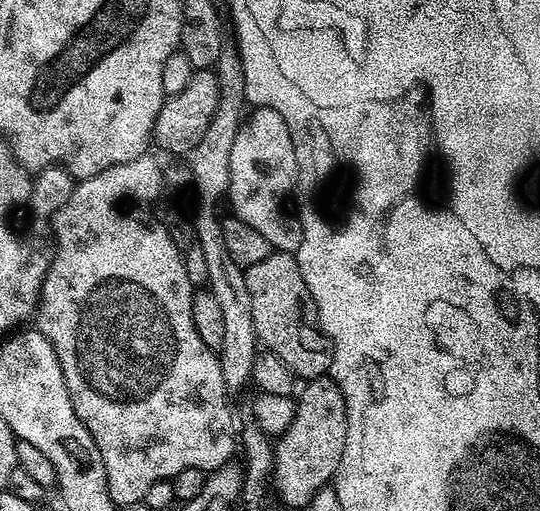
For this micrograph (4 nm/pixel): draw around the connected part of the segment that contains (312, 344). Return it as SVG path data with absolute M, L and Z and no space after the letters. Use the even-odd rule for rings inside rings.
M271 250L264 261L245 268L248 293L252 297L252 325L259 344L276 353L299 380L321 379L330 370L332 344L321 327L306 320L308 285L300 277L300 265L291 252Z

